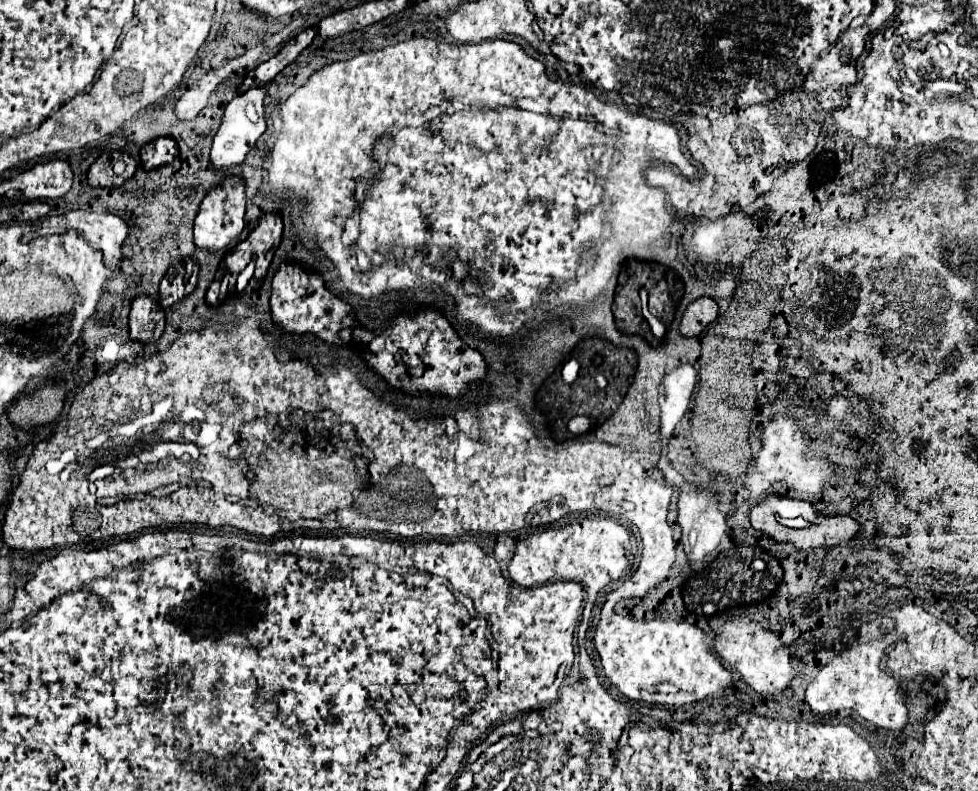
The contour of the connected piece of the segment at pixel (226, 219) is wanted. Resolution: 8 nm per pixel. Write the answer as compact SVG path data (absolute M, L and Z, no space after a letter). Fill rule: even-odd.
M226 178L218 188L212 188L200 204L200 212L194 220L194 244L200 250L218 252L226 248L244 230L244 182L242 178Z

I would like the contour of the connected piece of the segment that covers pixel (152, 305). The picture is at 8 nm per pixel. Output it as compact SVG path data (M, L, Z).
M138 296L130 310L130 338L138 342L158 342L164 332L164 310L156 300Z

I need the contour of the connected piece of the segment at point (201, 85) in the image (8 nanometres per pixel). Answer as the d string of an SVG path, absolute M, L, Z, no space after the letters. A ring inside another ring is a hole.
M216 70L208 72L204 78L200 78L188 92L182 94L182 98L176 102L176 116L180 120L194 120L204 106L208 104L210 92L222 82Z

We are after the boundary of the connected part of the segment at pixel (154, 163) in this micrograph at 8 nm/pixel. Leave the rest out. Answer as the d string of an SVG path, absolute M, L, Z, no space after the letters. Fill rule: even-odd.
M156 138L156 140L148 142L140 152L140 160L142 160L142 166L146 170L166 166L176 156L178 156L178 146L176 146L176 142L172 138Z

